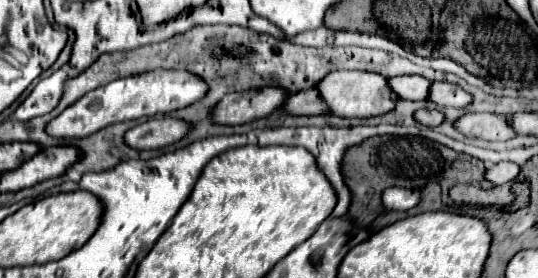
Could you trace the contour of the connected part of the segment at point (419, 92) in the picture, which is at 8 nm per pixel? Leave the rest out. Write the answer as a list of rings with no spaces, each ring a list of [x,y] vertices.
[[[398,76],[388,80],[394,92],[404,100],[426,100],[430,96],[432,82],[424,76]]]

